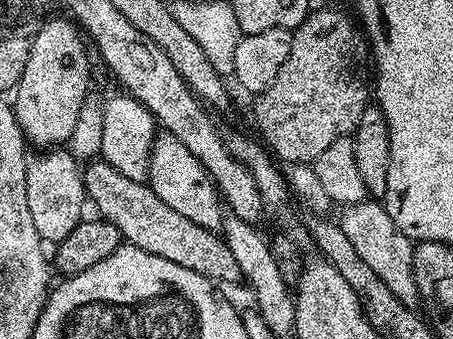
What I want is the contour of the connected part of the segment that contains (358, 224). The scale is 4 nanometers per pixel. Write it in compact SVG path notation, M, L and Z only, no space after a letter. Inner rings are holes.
M368 199L356 205L346 206L340 213L343 214L337 217L337 223L341 231L345 231L357 255L361 255L361 259L365 259L369 267L373 267L377 279L381 279L381 283L385 283L385 287L389 287L389 291L393 291L393 295L401 299L401 303L412 307L418 306L420 299L415 282L413 242L399 230L397 223L393 223L393 219L389 219L386 204L379 202L378 205L374 199Z

